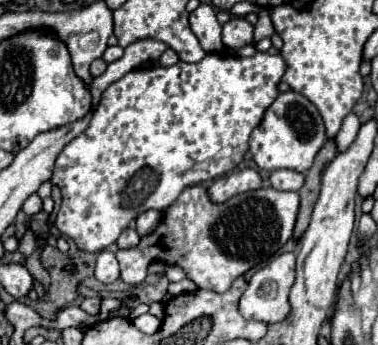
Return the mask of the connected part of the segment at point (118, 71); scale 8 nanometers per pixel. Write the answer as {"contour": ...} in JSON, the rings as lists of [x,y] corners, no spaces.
{"contour":[[[139,39],[135,43],[131,43],[127,49],[125,49],[125,55],[113,63],[107,65],[105,73],[95,77],[91,81],[91,95],[93,95],[93,109],[101,97],[101,93],[111,85],[115,83],[117,79],[121,79],[125,73],[133,71],[133,69],[139,69],[141,63],[145,61],[157,61],[161,57],[161,53],[167,49],[167,45],[163,41],[157,41],[157,39]]]}

